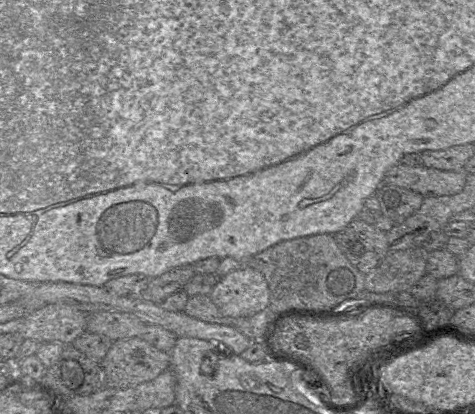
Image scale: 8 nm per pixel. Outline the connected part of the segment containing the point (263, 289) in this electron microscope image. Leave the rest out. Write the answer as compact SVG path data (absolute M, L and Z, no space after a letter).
M247 264L218 279L209 296L222 314L232 318L251 316L270 306L265 277Z

